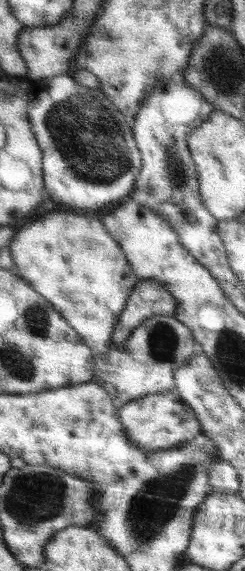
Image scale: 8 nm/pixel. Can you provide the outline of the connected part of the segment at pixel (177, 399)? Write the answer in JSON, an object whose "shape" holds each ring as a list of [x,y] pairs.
{"shape":[[[178,393],[147,394],[146,397],[127,402],[117,410],[117,415],[129,440],[145,453],[177,447],[201,433],[195,412]]]}

